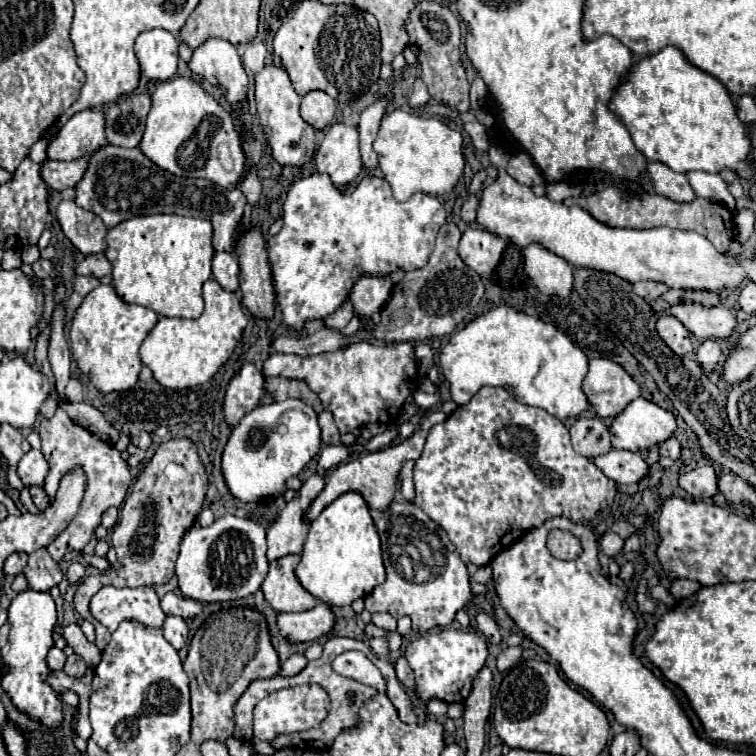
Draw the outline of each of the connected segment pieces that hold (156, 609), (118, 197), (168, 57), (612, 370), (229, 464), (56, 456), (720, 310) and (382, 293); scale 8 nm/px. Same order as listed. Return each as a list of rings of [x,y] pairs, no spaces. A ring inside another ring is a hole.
[[[102,587],[90,601],[90,611],[110,633],[124,619],[136,619],[148,627],[164,627],[164,611],[154,589],[116,589]]]
[[[104,145],[94,151],[88,159],[88,169],[82,181],[76,185],[76,199],[82,209],[94,211],[104,225],[110,229],[136,215],[154,213],[176,213],[186,217],[208,219],[214,227],[212,245],[214,251],[234,253],[238,245],[238,231],[242,213],[246,207],[246,197],[240,189],[224,189],[208,179],[188,179],[176,177],[168,171],[156,167],[138,147],[124,149],[114,145]]]
[[[166,29],[144,31],[136,39],[136,57],[146,77],[154,81],[168,81],[178,65],[178,39]]]
[[[590,359],[582,383],[590,407],[598,417],[616,417],[632,399],[640,397],[638,383],[610,359]]]
[[[302,399],[258,405],[230,433],[222,455],[222,473],[230,493],[246,503],[276,499],[286,491],[286,479],[296,477],[320,451],[320,427],[316,411]]]
[[[58,409],[52,419],[42,419],[38,433],[42,439],[42,453],[50,465],[50,471],[44,481],[44,491],[50,497],[50,501],[56,499],[60,479],[64,475],[68,475],[68,471],[74,471],[76,467],[80,467],[86,475],[86,491],[84,491],[84,499],[80,503],[80,509],[76,511],[76,515],[68,523],[68,527],[48,545],[50,557],[54,561],[60,561],[64,557],[64,553],[82,551],[86,547],[86,543],[94,535],[94,529],[100,525],[102,513],[108,507],[120,507],[124,503],[124,497],[126,497],[130,483],[132,483],[132,477],[130,477],[128,463],[122,459],[120,451],[112,443],[90,433],[88,429],[74,425],[74,421],[70,421],[70,417],[66,415],[64,409]]]
[[[686,303],[670,307],[666,313],[684,323],[684,327],[688,327],[688,331],[700,341],[732,339],[738,331],[736,315],[726,305],[716,305],[708,309],[696,303]]]
[[[362,275],[352,287],[350,301],[354,303],[354,311],[360,317],[370,317],[380,311],[386,299],[390,297],[394,283],[390,275]]]

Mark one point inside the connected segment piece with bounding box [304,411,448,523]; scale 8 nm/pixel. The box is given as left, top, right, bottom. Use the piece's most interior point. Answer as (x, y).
(374, 476)

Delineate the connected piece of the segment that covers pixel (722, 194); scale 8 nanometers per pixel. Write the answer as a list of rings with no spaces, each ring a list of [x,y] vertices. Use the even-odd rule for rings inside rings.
[[[688,171],[686,177],[698,197],[712,199],[716,203],[724,203],[730,211],[736,207],[736,199],[730,195],[728,185],[722,181],[720,175],[704,173],[704,171]]]

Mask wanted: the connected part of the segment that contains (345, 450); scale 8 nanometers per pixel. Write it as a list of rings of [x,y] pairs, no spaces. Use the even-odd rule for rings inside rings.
[[[343,444],[327,445],[321,450],[318,463],[324,469],[329,469],[331,466],[338,465],[352,455],[350,447],[346,447]]]

